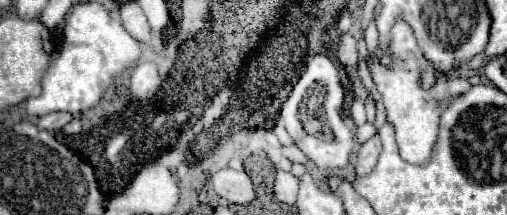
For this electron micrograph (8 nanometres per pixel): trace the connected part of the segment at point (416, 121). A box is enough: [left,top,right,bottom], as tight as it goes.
[369,22,471,164]

